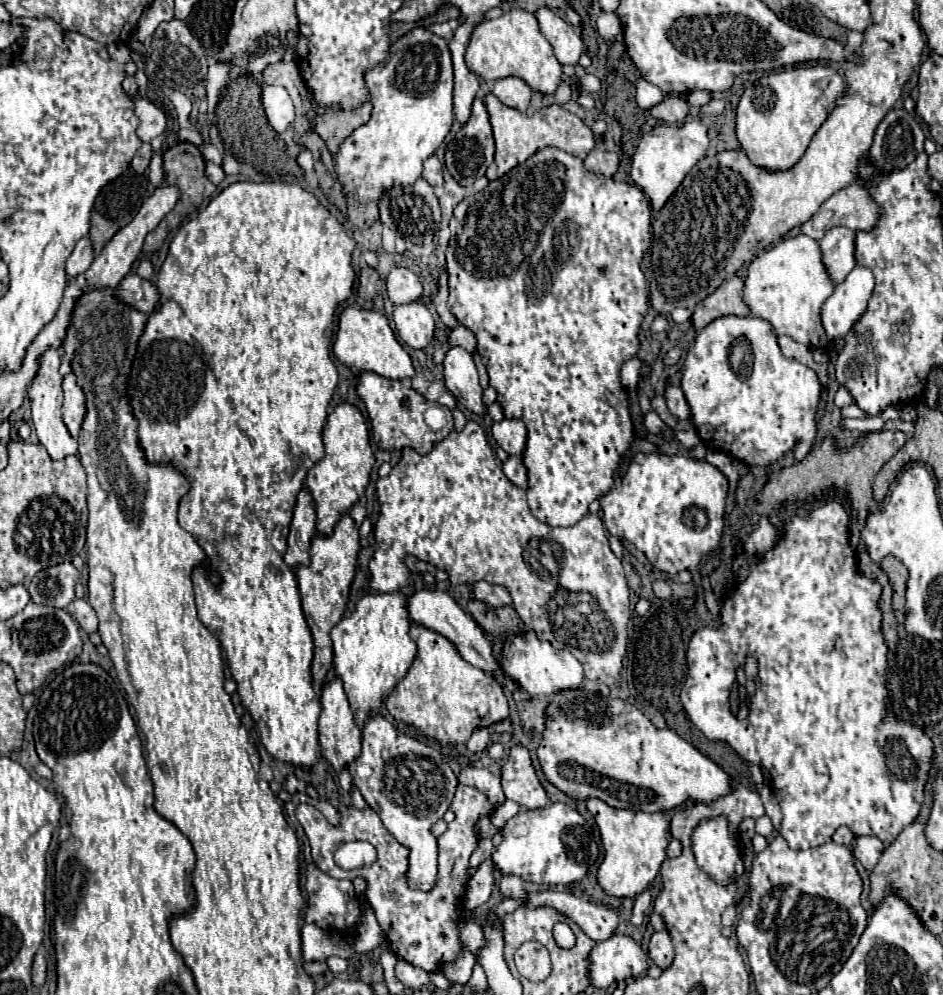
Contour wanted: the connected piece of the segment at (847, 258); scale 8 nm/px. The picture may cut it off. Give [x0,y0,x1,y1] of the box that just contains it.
[819,227,855,283]

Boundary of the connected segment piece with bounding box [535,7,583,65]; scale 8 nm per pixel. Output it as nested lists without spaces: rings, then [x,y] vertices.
[[[541,7],[535,11],[535,19],[539,23],[539,31],[545,35],[545,39],[553,45],[555,57],[561,65],[577,65],[579,55],[583,53],[583,41],[581,33],[565,21],[559,13]]]

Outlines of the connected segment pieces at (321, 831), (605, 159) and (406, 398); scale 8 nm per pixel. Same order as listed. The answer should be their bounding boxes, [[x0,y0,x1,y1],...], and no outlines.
[[295,785,493,973],[585,149,619,177],[355,371,453,453]]

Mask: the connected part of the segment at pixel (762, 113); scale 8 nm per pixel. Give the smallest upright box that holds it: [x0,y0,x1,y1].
[737,65,847,171]

